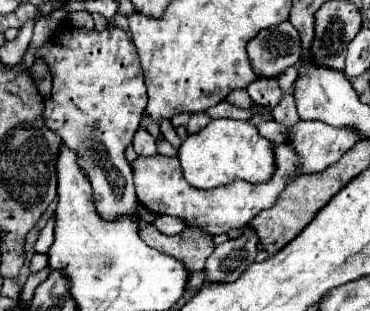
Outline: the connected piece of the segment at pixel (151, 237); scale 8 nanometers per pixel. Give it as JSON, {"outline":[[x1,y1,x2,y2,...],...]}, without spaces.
{"outline":[[147,224,145,228,139,230,139,238,147,246,181,260,189,272,203,270,207,256,213,254,215,250,211,236,205,236,201,228,189,228,189,226,175,236,167,236,159,232,155,224]]}

